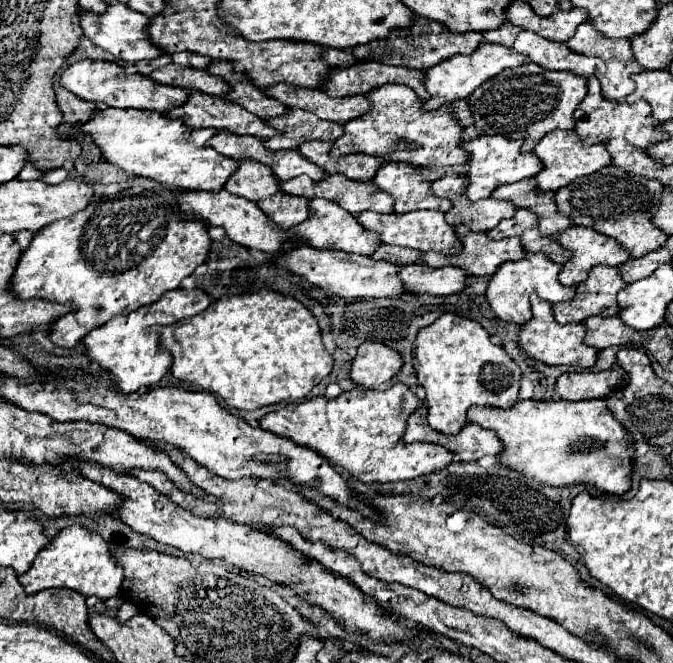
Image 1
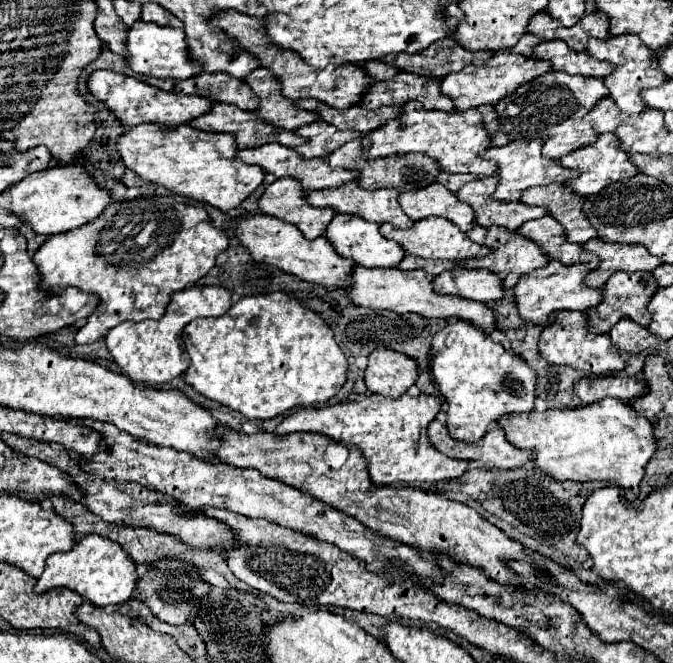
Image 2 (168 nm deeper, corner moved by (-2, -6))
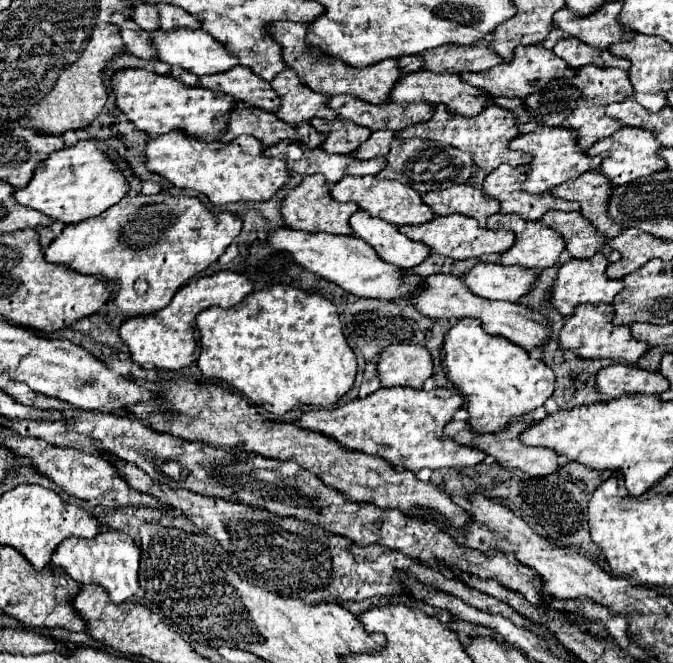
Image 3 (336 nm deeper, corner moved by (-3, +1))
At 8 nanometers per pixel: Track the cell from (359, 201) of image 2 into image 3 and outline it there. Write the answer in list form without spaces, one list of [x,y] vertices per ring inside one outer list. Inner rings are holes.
[[[346,176],[342,182],[332,186],[332,196],[340,202],[358,202],[362,210],[366,210],[370,216],[382,218],[390,224],[402,226],[402,224],[426,224],[436,214],[422,202],[420,194],[412,190],[410,186],[400,184],[398,180],[378,180],[376,176]]]

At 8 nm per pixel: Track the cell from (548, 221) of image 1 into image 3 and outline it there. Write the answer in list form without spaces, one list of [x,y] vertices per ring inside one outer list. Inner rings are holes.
[[[586,172],[572,182],[564,182],[564,186],[556,186],[556,190],[550,192],[558,198],[579,202],[580,214],[588,218],[606,238],[614,238],[622,232],[622,224],[612,220],[608,214],[608,200],[614,192],[614,186],[603,174]]]

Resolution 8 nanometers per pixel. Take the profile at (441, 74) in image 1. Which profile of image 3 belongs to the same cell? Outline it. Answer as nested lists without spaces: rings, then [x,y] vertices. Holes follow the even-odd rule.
[[[524,46],[516,50],[512,62],[502,62],[500,66],[494,66],[484,74],[460,74],[464,82],[476,88],[484,88],[492,96],[508,96],[508,98],[526,98],[534,92],[540,92],[554,78],[572,78],[572,76],[576,76],[576,70],[570,68],[562,58],[558,58],[552,50],[546,50],[544,46]]]

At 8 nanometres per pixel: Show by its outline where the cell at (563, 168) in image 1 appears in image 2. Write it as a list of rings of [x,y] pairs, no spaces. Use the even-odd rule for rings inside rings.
[[[603,133],[597,137],[595,143],[591,143],[583,155],[583,149],[575,149],[573,153],[567,153],[559,159],[559,163],[563,167],[569,167],[573,171],[579,171],[577,177],[571,177],[567,179],[563,185],[565,187],[571,187],[573,193],[577,195],[593,195],[593,193],[599,193],[605,185],[613,183],[613,181],[621,181],[621,179],[629,179],[633,175],[637,175],[635,167],[629,163],[627,159],[627,153],[621,151],[619,147],[619,139],[613,135],[613,133]]]

